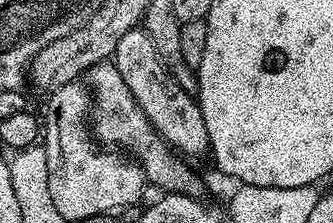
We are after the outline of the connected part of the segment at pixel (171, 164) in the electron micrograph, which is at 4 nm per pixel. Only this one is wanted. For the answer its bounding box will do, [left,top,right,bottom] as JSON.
[86,62,201,196]

